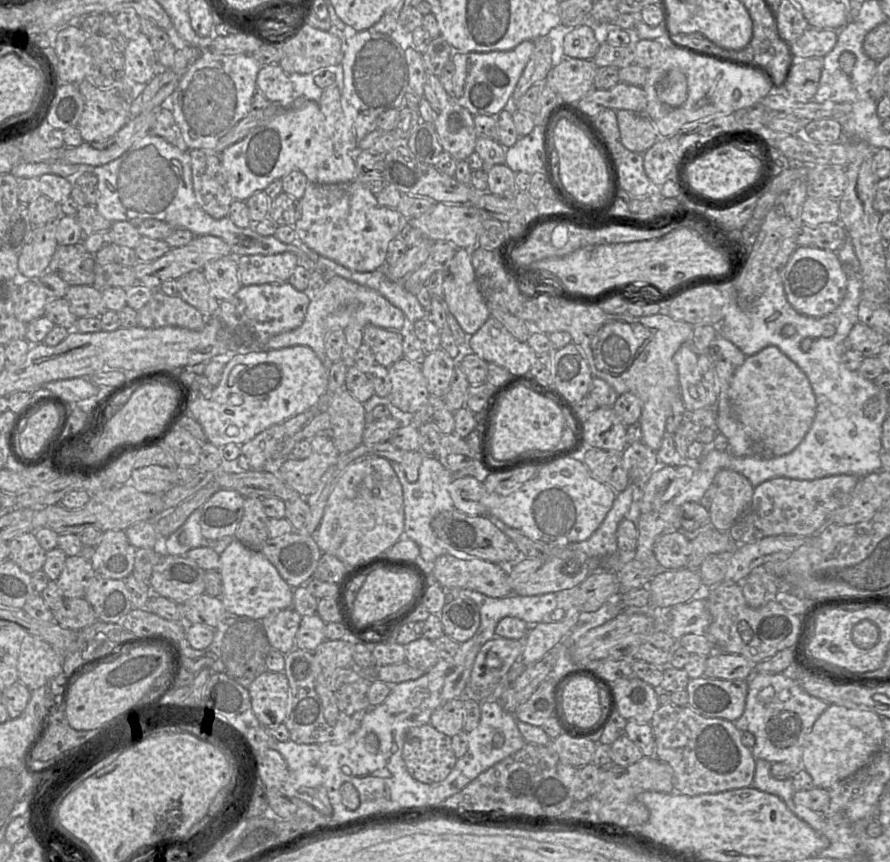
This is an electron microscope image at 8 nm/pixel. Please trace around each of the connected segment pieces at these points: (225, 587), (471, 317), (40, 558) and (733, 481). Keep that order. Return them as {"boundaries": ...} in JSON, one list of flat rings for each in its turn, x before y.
{"boundaries":[[[234,539,219,554,217,570,222,577,220,599,227,613,262,620,275,611,292,608,293,588,281,577,277,569,258,548,249,548]],[[456,250,443,281,443,301,469,336,491,317,476,280,470,250]],[[34,532,23,533,7,542,9,558,23,571,32,574,41,570,46,557,46,551,37,541]],[[722,469,715,476,702,505,709,510,711,527,727,532,750,503,754,486,742,474]]]}

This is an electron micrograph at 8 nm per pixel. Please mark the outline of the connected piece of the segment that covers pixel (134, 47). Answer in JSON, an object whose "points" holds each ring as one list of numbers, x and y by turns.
{"points":[[142,32,129,39,123,57,125,75,140,85,146,85,162,69,150,38]]}

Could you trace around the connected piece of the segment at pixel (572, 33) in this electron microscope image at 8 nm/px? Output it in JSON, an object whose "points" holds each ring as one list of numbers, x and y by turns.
{"points":[[582,24,565,32,562,41,564,58,591,60,600,44,590,24]]}

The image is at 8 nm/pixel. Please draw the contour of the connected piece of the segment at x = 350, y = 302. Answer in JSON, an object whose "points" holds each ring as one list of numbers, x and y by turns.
{"points":[[331,274,325,286,319,291,310,291,309,296,310,303,302,325,271,337,266,344,266,349,307,346,314,350,324,366,331,368,334,362,327,357,324,344,325,336,329,331,366,325,400,331,409,326,404,313,377,291,337,275]]}

